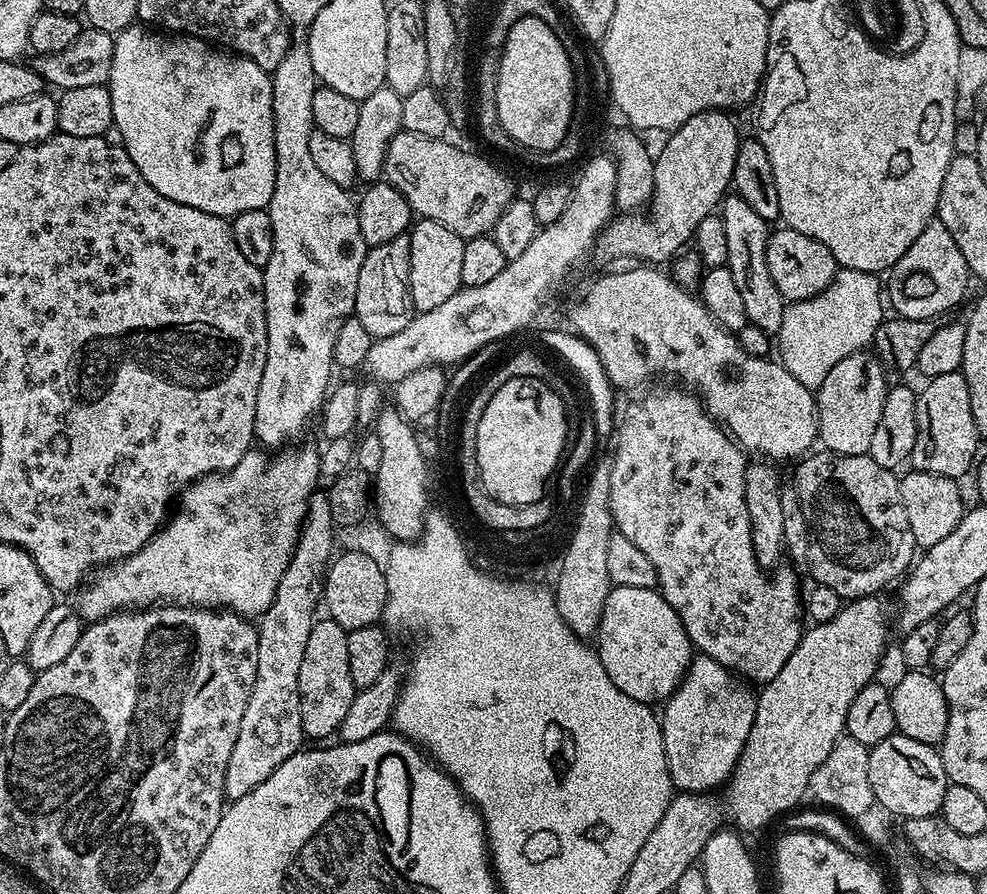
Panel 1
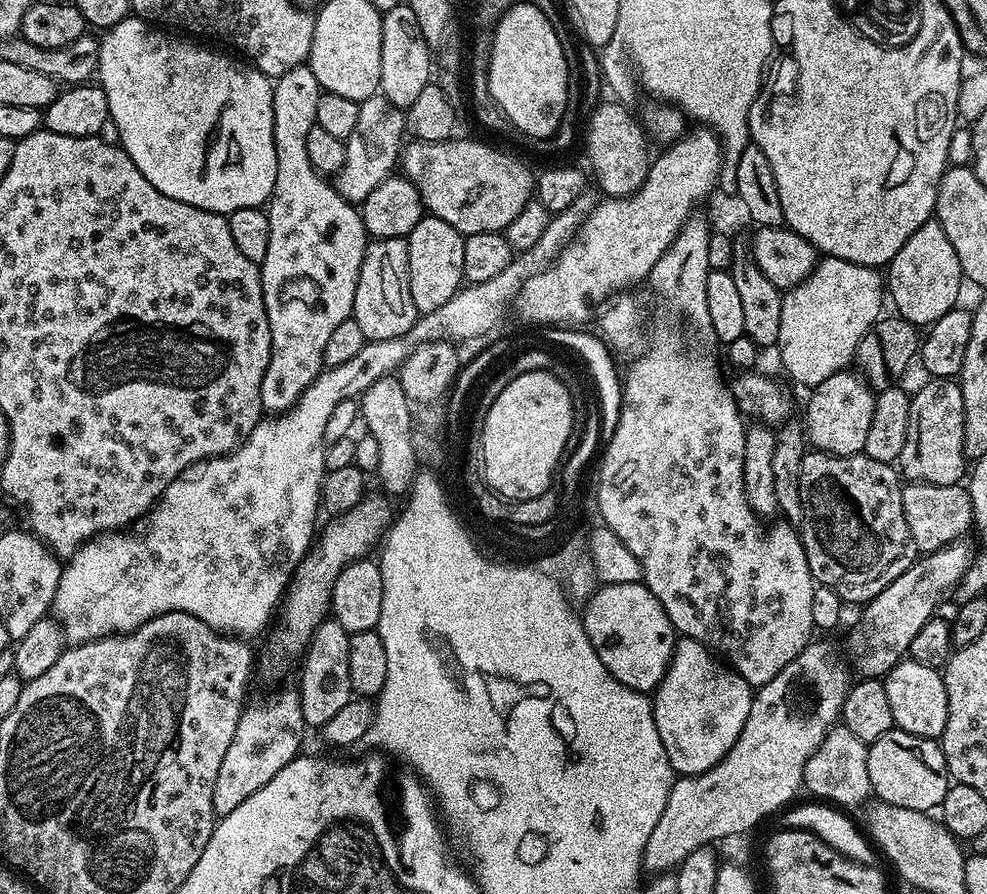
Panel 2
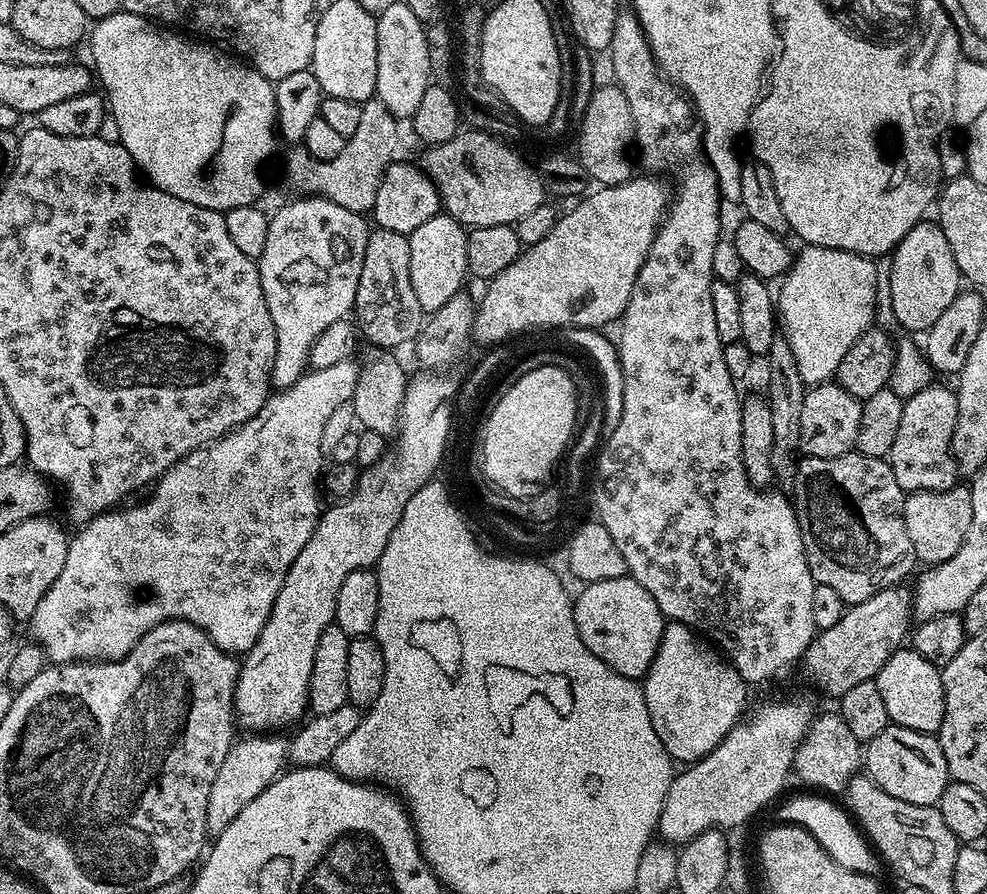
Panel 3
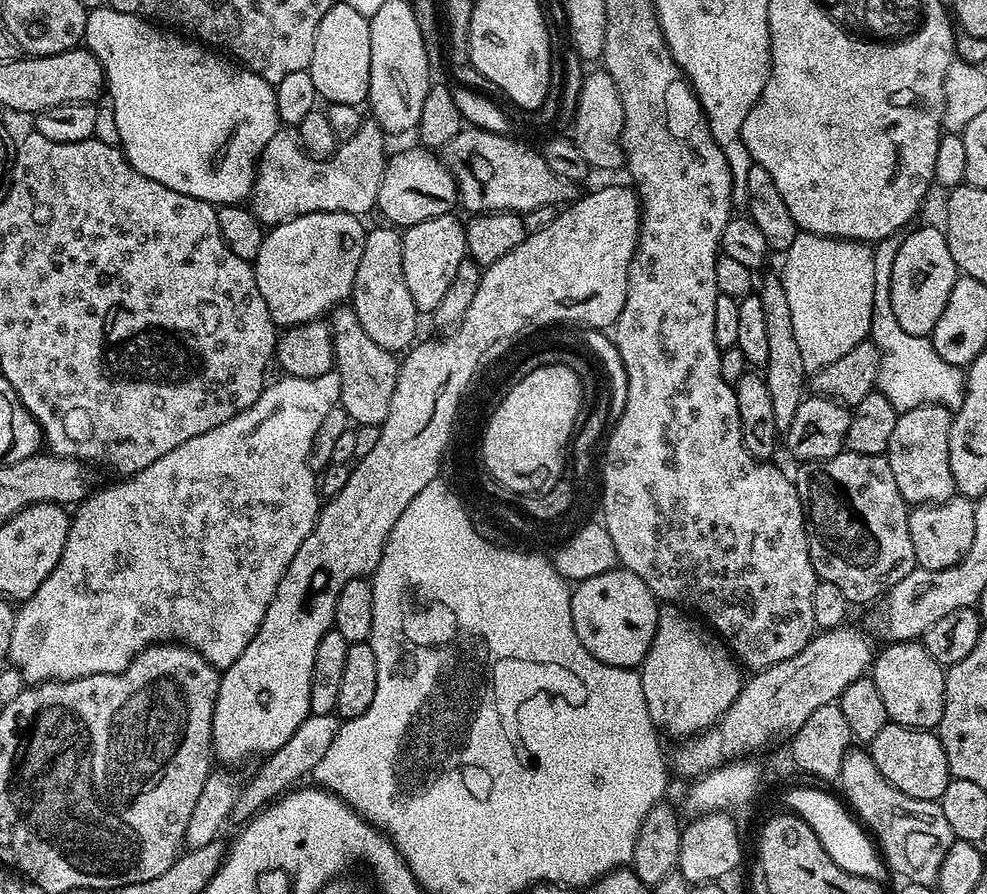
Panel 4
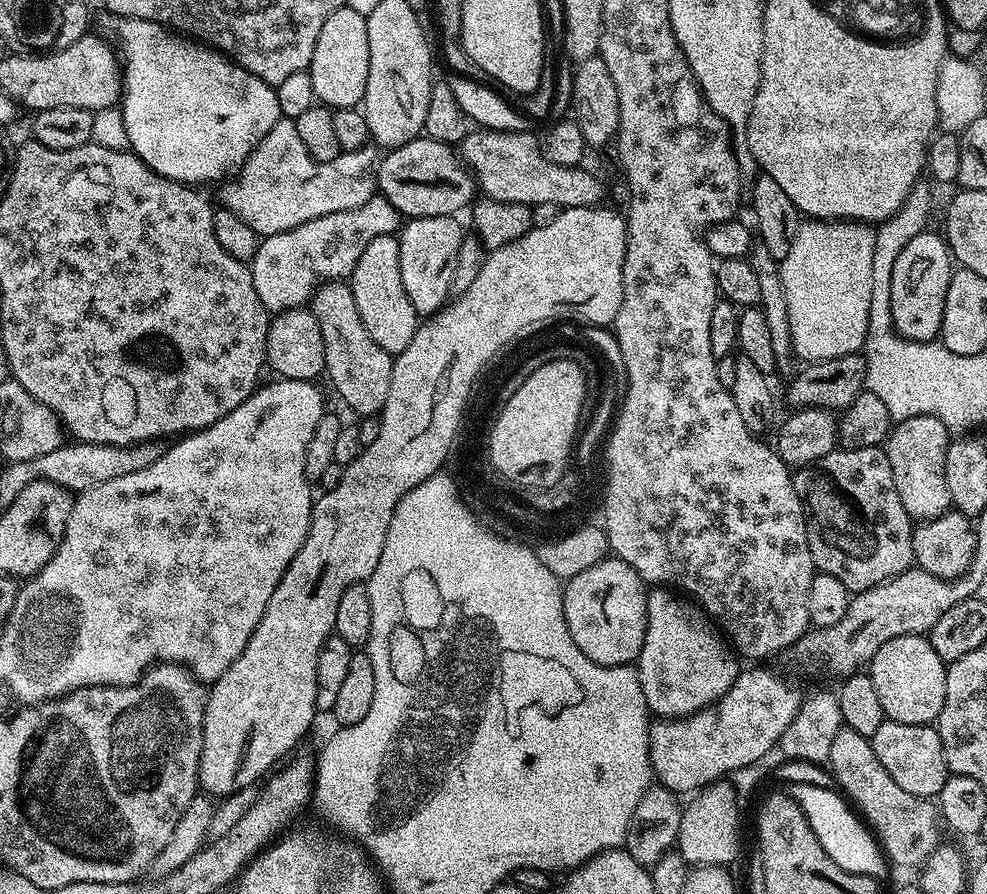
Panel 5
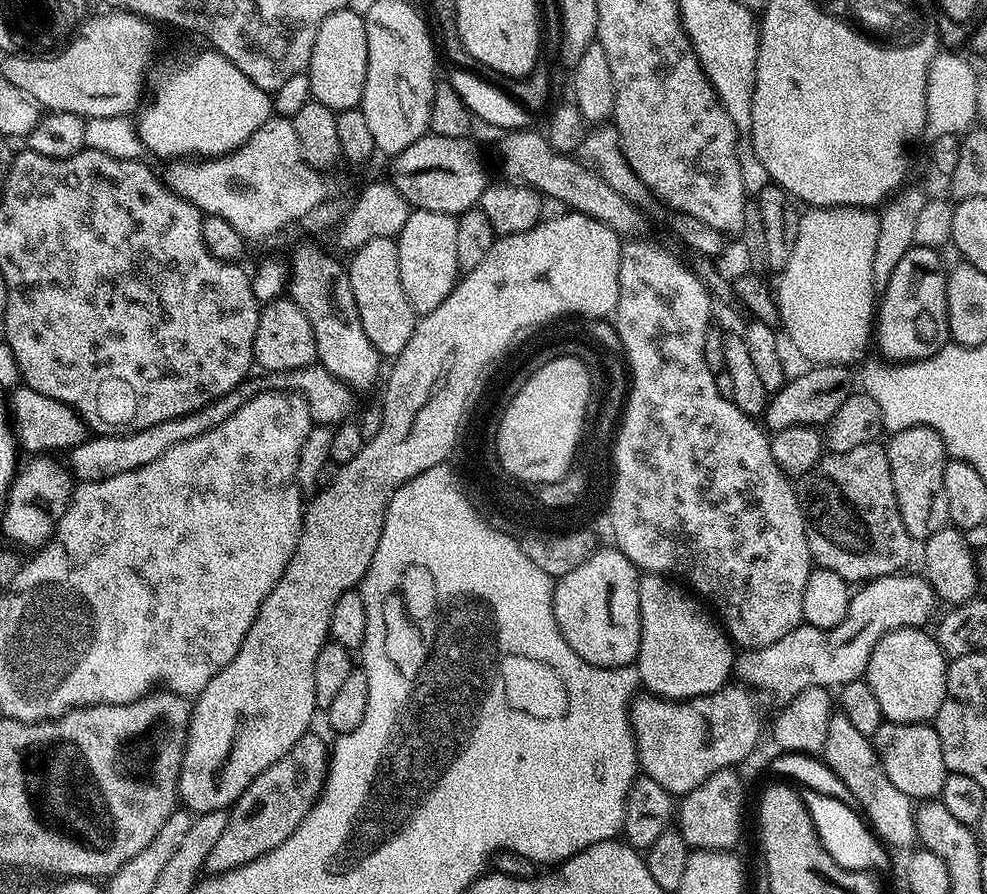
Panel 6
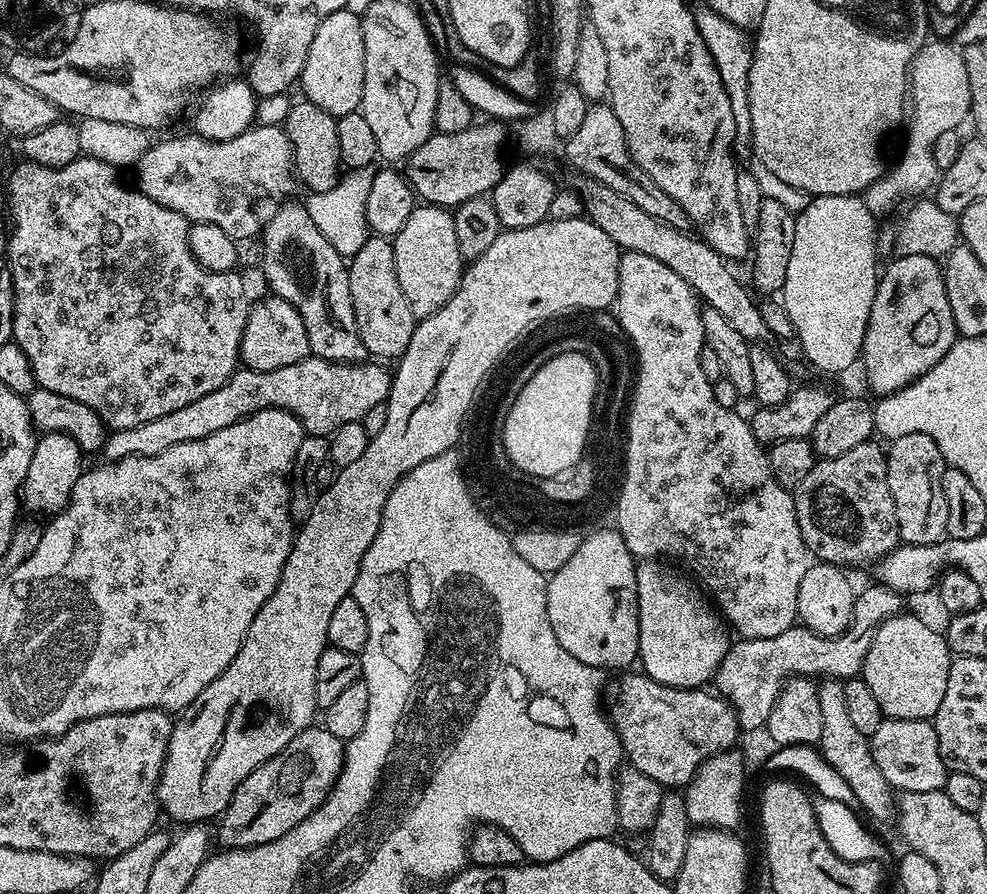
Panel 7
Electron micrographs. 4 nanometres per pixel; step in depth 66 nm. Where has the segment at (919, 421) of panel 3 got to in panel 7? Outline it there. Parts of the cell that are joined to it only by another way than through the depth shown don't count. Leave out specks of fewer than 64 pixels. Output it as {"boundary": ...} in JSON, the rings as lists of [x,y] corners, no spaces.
{"boundary":[[[906,434],[902,438],[891,441],[887,445],[888,481],[890,482],[890,498],[894,498],[894,510],[898,514],[898,530],[900,539],[905,544],[937,544],[948,536],[946,530],[946,494],[942,490],[942,474],[946,467],[942,458],[942,450],[926,434]]]}

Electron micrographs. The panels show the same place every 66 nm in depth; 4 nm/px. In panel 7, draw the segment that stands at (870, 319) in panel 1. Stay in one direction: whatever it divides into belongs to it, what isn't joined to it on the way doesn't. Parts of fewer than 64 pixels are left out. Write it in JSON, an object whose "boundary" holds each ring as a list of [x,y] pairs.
{"boundary":[[[830,194],[829,196],[814,196],[809,199],[808,205],[801,212],[796,213],[794,250],[790,250],[790,266],[786,266],[786,282],[782,289],[782,303],[786,314],[790,314],[790,322],[794,322],[798,345],[800,344],[805,358],[814,367],[821,368],[824,372],[844,372],[855,360],[857,363],[861,359],[864,351],[864,335],[870,318],[870,306],[874,306],[874,294],[876,293],[876,281],[878,279],[876,256],[878,257],[878,218],[865,206],[859,195]]]}

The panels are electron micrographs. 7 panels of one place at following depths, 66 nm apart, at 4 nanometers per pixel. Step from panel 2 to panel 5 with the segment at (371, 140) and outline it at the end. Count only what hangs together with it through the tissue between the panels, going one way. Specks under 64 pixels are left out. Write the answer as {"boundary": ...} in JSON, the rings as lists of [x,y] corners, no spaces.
{"boundary":[[[281,118],[274,126],[274,130],[270,130],[270,134],[266,134],[266,138],[258,142],[258,146],[246,158],[240,171],[235,173],[234,179],[221,187],[225,188],[220,192],[219,203],[234,214],[238,214],[238,218],[242,218],[242,222],[246,222],[246,226],[250,226],[250,230],[254,230],[260,238],[294,230],[294,226],[302,226],[302,222],[310,222],[326,214],[361,208],[378,192],[376,183],[378,152],[376,156],[375,151],[377,152],[375,147],[365,146],[353,152],[341,151],[340,156],[330,162],[318,162],[306,150],[306,146],[302,146],[302,138],[298,138],[295,119]]]}

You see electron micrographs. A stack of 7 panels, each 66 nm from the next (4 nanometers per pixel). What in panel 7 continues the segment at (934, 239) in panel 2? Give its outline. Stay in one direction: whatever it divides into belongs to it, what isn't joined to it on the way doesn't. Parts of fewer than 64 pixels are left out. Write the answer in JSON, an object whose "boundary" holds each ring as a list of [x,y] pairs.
{"boundary":[[[913,254],[910,257],[896,256],[888,269],[879,273],[874,294],[874,306],[870,306],[870,318],[864,335],[862,365],[864,376],[877,397],[888,396],[913,384],[918,377],[926,374],[950,350],[958,338],[954,314],[950,310],[950,298],[946,298],[944,273],[935,259]]]}

